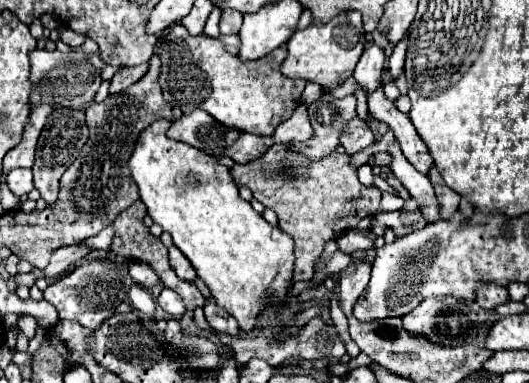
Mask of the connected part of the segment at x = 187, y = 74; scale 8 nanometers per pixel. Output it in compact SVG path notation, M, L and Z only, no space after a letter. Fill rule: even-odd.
M175 23L169 37L163 37L159 41L161 49L161 61L163 61L163 71L159 77L163 97L171 105L179 105L181 111L185 113L185 107L199 107L207 111L211 117L215 117L221 125L229 129L237 129L241 133L255 133L255 135L273 135L277 125L283 123L293 115L293 111L299 105L301 93L305 89L305 81L301 79L289 79L279 71L279 65L285 57L285 53L271 53L269 57L257 59L257 61L247 61L239 63L235 55L225 53L225 45L221 45L221 39L211 39L207 35L189 35L187 29L181 23Z

